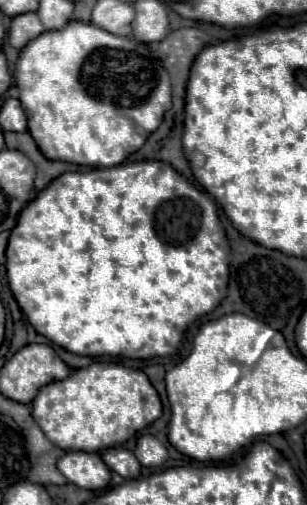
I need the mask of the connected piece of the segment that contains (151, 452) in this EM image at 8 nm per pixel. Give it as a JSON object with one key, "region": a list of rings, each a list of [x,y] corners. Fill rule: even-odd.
{"region":[[[143,434],[139,440],[137,440],[137,446],[135,446],[135,456],[137,460],[147,466],[147,468],[155,468],[155,466],[161,466],[165,460],[167,460],[167,448],[151,434]]]}

